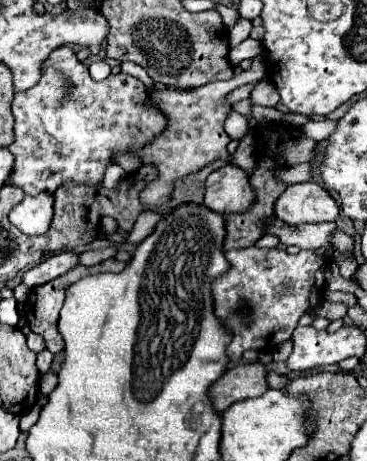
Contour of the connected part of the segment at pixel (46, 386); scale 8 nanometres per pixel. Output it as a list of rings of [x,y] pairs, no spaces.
[[[52,371],[42,375],[40,379],[40,393],[43,395],[48,395],[56,387],[57,375]]]

